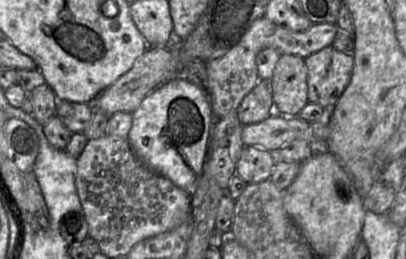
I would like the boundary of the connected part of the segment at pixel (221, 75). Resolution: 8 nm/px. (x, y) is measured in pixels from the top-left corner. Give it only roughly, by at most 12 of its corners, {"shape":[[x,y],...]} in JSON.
{"shape":[[255,20],[237,45],[205,62],[214,118],[260,81],[258,53],[303,59],[332,45],[337,24],[302,32]]}

